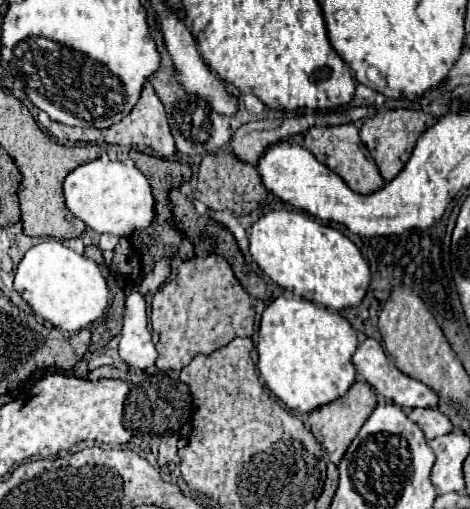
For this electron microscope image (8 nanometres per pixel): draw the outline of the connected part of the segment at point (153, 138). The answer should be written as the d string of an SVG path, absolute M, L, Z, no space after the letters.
M145 83L141 97L137 101L137 105L131 109L129 115L125 115L117 125L111 125L109 129L81 129L81 127L69 127L69 125L61 125L53 119L49 119L47 113L39 113L37 121L43 129L47 129L53 137L57 139L67 139L67 141L81 141L81 143L95 143L95 141L103 141L103 143L115 143L115 145L129 145L129 147L151 147L153 151L157 151L161 157L171 157L175 153L175 141L173 135L169 131L169 123L165 117L165 109L155 93L155 89Z

